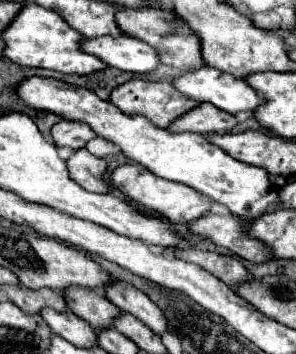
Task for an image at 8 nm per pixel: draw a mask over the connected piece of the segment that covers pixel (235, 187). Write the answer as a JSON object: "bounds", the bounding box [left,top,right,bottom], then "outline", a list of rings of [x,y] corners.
{"bounds":[16,77,280,219],"outline":[[[28,77],[16,85],[16,93],[32,109],[54,113],[66,121],[82,121],[90,125],[98,137],[118,145],[122,153],[136,165],[162,179],[184,183],[208,195],[210,199],[224,203],[234,215],[242,219],[256,219],[272,205],[280,203],[278,193],[272,189],[264,169],[232,159],[220,147],[208,143],[200,133],[168,133],[166,129],[150,125],[150,121],[144,117],[126,117],[118,107],[110,105],[110,101],[102,101],[96,93],[84,87],[76,87],[52,77]]]}

